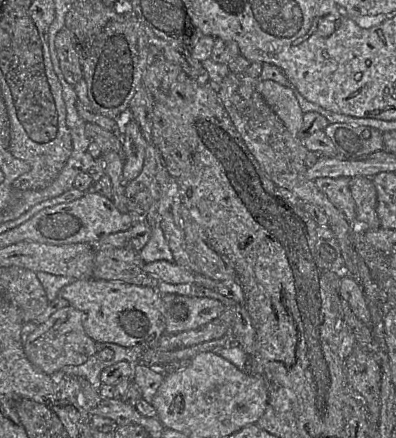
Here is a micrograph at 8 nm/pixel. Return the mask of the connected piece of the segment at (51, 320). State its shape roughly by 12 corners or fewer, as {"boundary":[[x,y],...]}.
{"boundary":[[68,305],[23,343],[47,374],[83,364],[95,341],[83,313]]}

